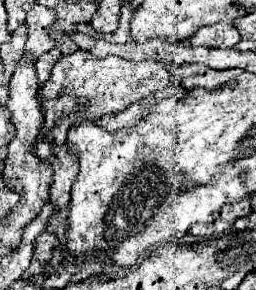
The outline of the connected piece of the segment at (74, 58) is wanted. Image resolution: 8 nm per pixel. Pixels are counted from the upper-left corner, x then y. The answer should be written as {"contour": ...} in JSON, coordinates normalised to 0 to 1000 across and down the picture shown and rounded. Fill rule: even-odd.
{"contour":[[[305,172],[273,193],[234,200],[203,234],[188,283],[172,290],[172,310],[156,317],[156,338],[219,338],[242,317],[266,317],[305,338],[313,372],[289,379],[281,400],[227,414],[219,441],[188,462],[188,476],[227,497],[258,490],[258,455],[281,428],[313,428],[336,407],[398,407],[414,393],[461,393],[461,386],[492,379],[508,359],[523,359],[586,324],[609,324],[617,310],[641,310],[648,290],[664,283],[664,262],[672,262],[672,234],[656,221],[594,214],[594,207],[508,214],[508,207],[477,207],[461,193],[367,200],[344,172]],[[352,345],[359,345],[352,372],[328,379],[328,359]]]}

